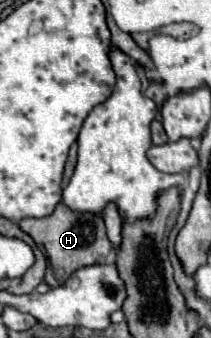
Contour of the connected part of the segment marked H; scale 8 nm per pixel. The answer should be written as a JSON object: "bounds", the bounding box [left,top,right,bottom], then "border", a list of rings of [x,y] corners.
{"bounds":[18,202,112,288],"border":[[[62,202],[56,206],[56,210],[50,216],[46,216],[46,218],[24,218],[18,222],[18,226],[28,236],[32,236],[36,246],[44,246],[48,262],[50,262],[52,276],[56,280],[56,282],[46,282],[50,288],[58,288],[60,284],[64,284],[66,278],[78,268],[84,268],[90,264],[104,264],[104,258],[112,250],[112,244],[106,236],[106,228],[104,228],[104,218],[92,216],[92,214],[72,212]]]}

